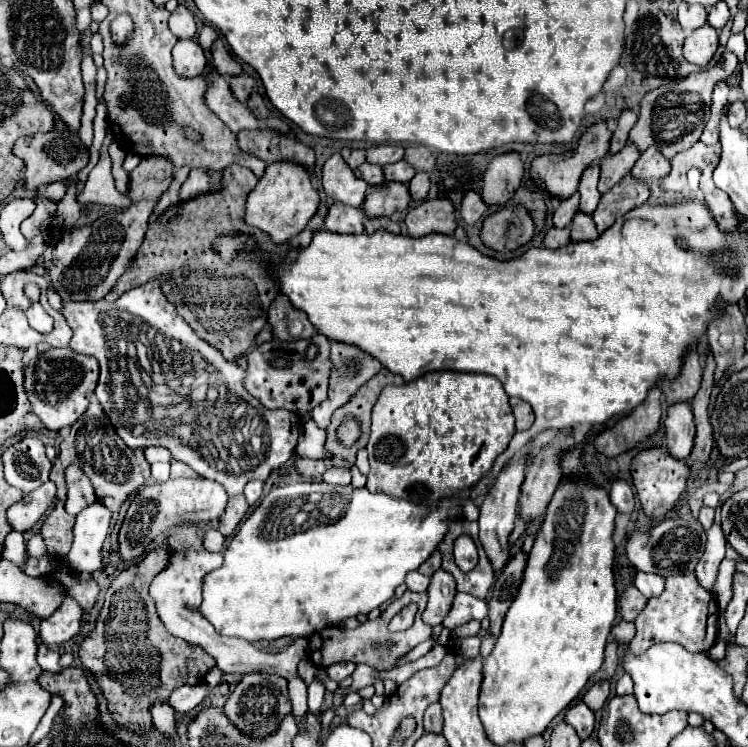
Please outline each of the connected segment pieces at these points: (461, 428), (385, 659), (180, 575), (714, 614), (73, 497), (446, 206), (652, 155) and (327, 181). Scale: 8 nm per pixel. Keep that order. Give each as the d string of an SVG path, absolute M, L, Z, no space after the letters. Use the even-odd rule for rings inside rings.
M427 373L401 387L385 387L373 407L371 437L367 443L371 471L367 491L387 493L415 505L435 505L473 487L493 467L495 459L507 449L515 435L515 417L511 413L503 385L491 375L473 373Z
M405 591L405 595L401 599L389 603L389 607L375 621L367 621L367 623L363 623L363 625L359 625L357 629L351 629L351 631L341 629L341 627L327 627L327 629L319 631L319 639L321 639L319 649L315 649L315 635L309 639L309 659L317 667L329 667L329 665L339 663L339 661L353 661L353 663L367 663L377 671L391 671L391 669L397 667L397 661L401 657L405 657L417 643L431 637L431 633L433 633L431 627L421 621L421 611L425 609L425 605L427 605L427 595L425 593ZM409 603L419 605L413 627L409 627L407 631L401 631L401 633L389 633L389 629L387 629L389 619Z
M183 523L169 529L163 549L169 553L169 561L161 573L157 573L149 585L149 595L155 601L157 615L173 637L179 637L191 645L199 645L205 653L209 653L217 661L217 669L223 673L253 673L253 671L269 671L281 675L289 681L289 700L291 711L296 721L301 721L307 711L307 685L297 675L297 663L307 657L307 639L295 639L285 651L267 653L263 649L253 647L251 643L239 637L223 637L215 633L213 625L207 623L199 613L195 613L195 605L201 601L201 583L207 571L217 569L223 561L223 553L207 551L203 545L203 527L199 523Z
M681 573L665 579L665 591L659 597L647 601L645 609L639 613L635 623L635 637L629 643L629 651L639 655L655 643L683 643L685 649L701 653L709 651L717 639L719 631L719 607L711 591L703 589L695 573Z
M71 465L67 469L67 485L69 485L69 491L67 491L67 501L65 501L65 511L69 515L81 513L87 505L91 505L91 501L97 499L95 491L91 489L89 479L77 465Z
M433 199L423 201L421 205L413 207L405 217L407 229L411 237L421 237L427 233L445 233L453 235L457 221L455 221L455 207L449 199Z
M649 147L645 153L641 153L639 161L631 169L633 177L643 179L647 183L665 177L669 171L671 171L671 161L665 159L657 147Z
M335 153L323 165L323 189L333 201L359 207L365 199L367 183L359 181L343 157Z

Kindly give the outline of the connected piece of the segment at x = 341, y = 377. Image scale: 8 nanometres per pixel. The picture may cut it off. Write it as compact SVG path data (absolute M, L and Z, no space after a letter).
M331 343L331 361L335 369L331 371L329 397L311 411L311 419L319 423L319 429L327 429L333 411L347 403L347 397L351 397L363 383L381 371L379 361L349 345Z

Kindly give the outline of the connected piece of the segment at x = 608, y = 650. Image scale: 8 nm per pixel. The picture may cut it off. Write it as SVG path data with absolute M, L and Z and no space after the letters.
M609 641L605 647L605 663L601 669L607 669L607 679L611 679L615 675L615 669L619 665L619 655L617 655L617 643Z

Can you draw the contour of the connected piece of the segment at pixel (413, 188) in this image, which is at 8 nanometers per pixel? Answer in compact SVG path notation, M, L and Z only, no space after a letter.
M417 173L411 181L409 181L409 193L413 199L425 199L429 191L429 175L427 173Z

